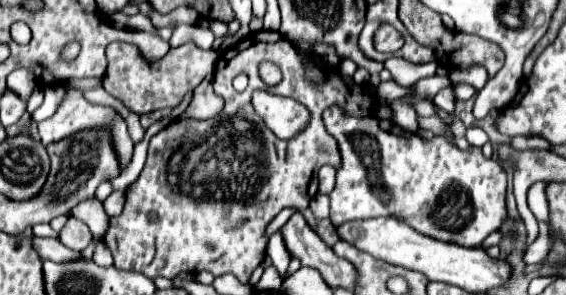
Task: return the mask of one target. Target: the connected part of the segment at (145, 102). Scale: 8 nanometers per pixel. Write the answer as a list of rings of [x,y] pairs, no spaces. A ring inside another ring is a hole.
[[[115,41],[107,47],[109,67],[103,77],[105,91],[137,115],[145,115],[155,109],[173,109],[181,103],[187,91],[193,91],[205,79],[205,75],[215,69],[217,57],[217,51],[203,51],[195,43],[187,43],[177,49],[171,49],[163,59],[151,63],[141,55],[135,45]]]

